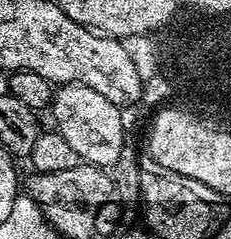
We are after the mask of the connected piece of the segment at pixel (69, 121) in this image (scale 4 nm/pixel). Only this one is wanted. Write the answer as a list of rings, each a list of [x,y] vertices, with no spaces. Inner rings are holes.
[[[67,83],[53,92],[52,112],[57,134],[61,135],[72,149],[76,149],[83,164],[103,169],[110,166],[122,155],[122,146],[126,143],[126,131],[122,128],[123,112],[108,97],[96,93],[79,83]]]

